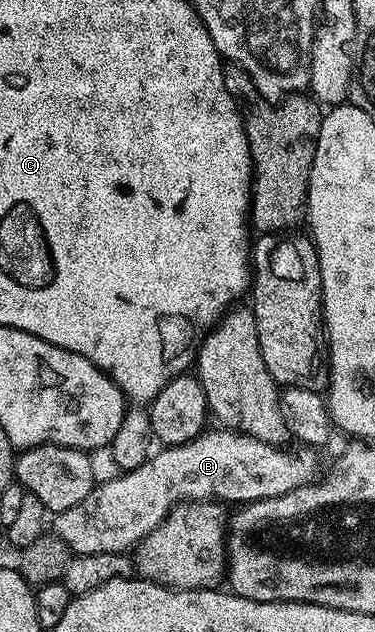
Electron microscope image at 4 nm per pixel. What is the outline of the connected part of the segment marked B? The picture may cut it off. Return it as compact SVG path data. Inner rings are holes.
M224 427L206 428L204 433L200 433L195 439L191 439L182 445L171 445L168 447L158 448L158 453L146 456L145 462L139 467L122 472L120 477L111 479L102 485L94 484L91 495L87 495L87 499L82 499L79 503L75 503L75 507L67 507L67 511L56 514L51 521L52 532L56 533L59 539L63 539L63 543L67 543L69 550L75 555L103 555L104 553L129 553L136 545L140 543L147 535L151 535L151 531L155 531L155 527L159 527L159 523L163 523L163 519L171 512L176 505L183 501L215 501L218 503L230 503L229 501L254 501L260 503L270 499L280 499L286 497L291 491L295 491L304 485L314 484L318 480L317 474L317 457L312 448L298 448L298 453L292 453L289 447L280 445L272 445L271 443L263 443L259 439L255 439L251 435L242 433L235 429L226 429Z

